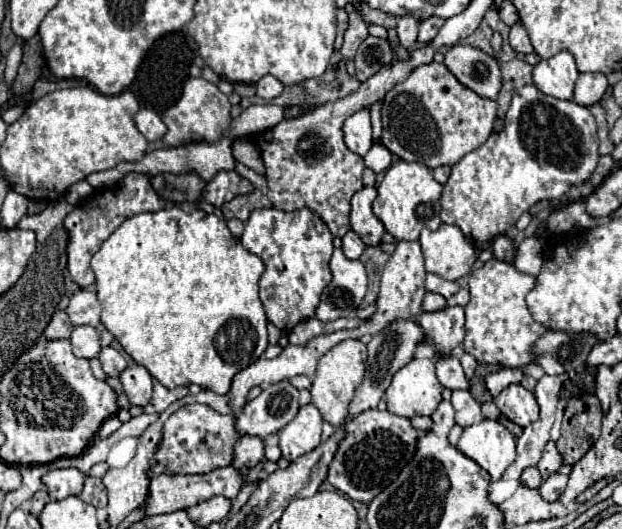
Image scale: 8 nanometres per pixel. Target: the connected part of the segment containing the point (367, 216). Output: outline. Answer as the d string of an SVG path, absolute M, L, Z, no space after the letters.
M365 186L351 198L351 228L367 246L377 246L385 234L383 222L371 210L371 202L375 200L375 196L377 190Z

